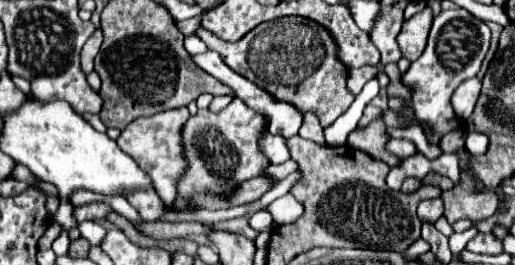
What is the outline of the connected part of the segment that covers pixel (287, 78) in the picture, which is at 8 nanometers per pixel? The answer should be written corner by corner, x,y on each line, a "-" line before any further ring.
301,16
263,22
247,32
239,42
225,42
203,26
199,26
195,34
207,44
209,50
219,52
223,62
237,74
255,82
277,100
289,102
303,112
315,112
323,128
333,124
355,98
347,90
349,70
337,58
337,44
317,22

